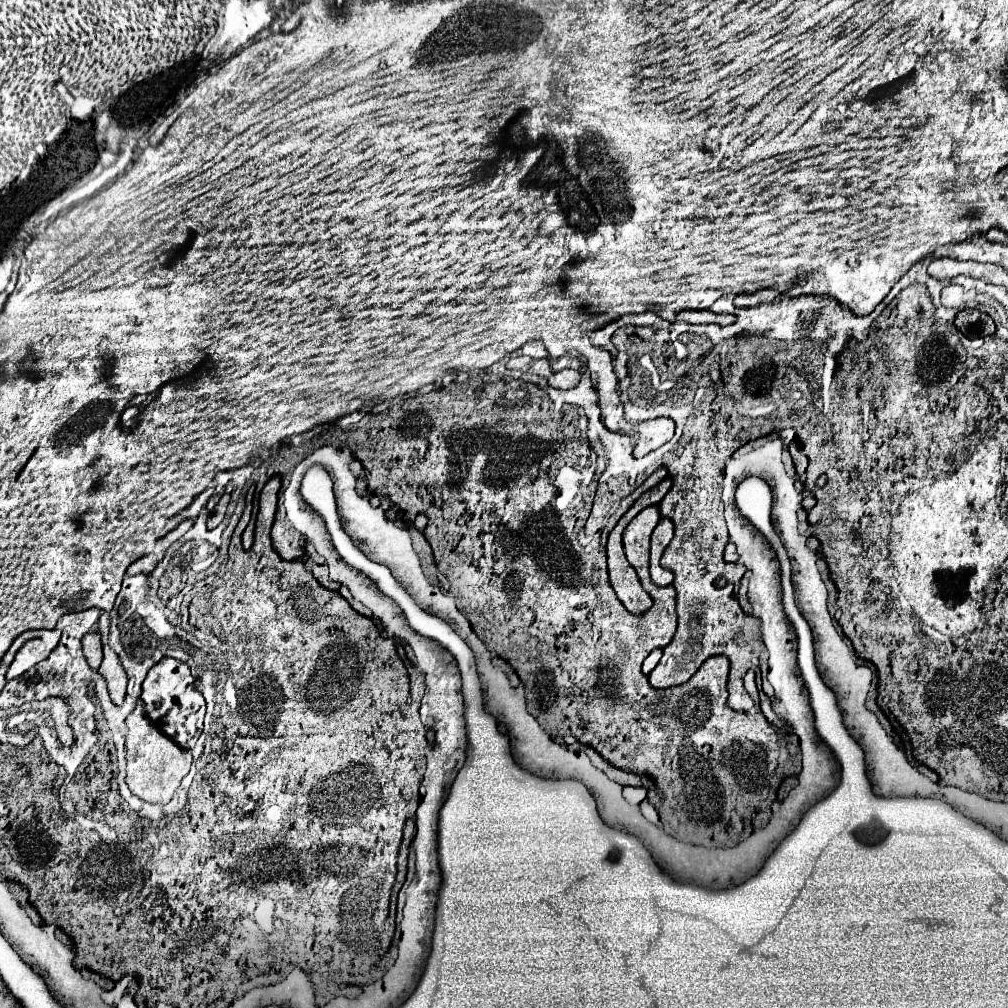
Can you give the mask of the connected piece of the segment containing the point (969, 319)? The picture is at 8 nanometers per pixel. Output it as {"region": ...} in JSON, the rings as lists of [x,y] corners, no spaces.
{"region":[[[965,309],[957,315],[955,325],[959,331],[963,331],[967,337],[985,337],[995,333],[995,323],[989,315],[977,311],[977,309]]]}

